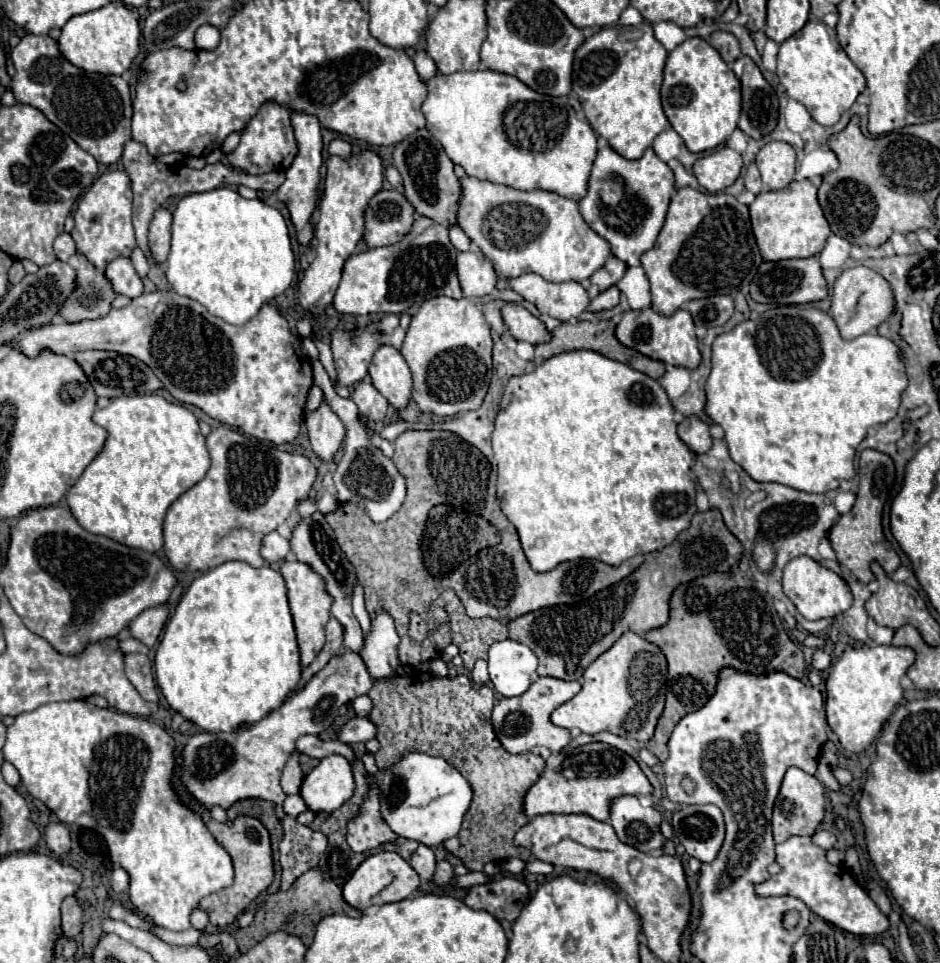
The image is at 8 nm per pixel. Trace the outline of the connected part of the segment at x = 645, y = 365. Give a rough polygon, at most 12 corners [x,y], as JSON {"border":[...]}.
{"border":[[614,321],[562,323],[548,343],[536,345],[534,365],[592,349],[622,361],[652,379],[666,373],[616,339]]}

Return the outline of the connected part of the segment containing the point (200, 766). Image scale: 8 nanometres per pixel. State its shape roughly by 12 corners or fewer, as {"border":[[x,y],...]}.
{"border":[[334,655],[278,711],[236,733],[192,735],[182,783],[208,809],[272,802],[294,741],[326,731],[374,679]]}

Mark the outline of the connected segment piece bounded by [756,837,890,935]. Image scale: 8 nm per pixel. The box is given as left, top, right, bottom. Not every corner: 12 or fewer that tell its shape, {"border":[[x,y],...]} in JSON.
{"border":[[810,837],[776,845],[782,871],[756,895],[798,897],[854,935],[888,917]]}

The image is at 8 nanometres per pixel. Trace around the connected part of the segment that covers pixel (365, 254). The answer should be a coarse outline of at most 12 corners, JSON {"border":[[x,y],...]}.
{"border":[[448,229],[406,237],[344,263],[340,313],[402,315],[462,297]]}

